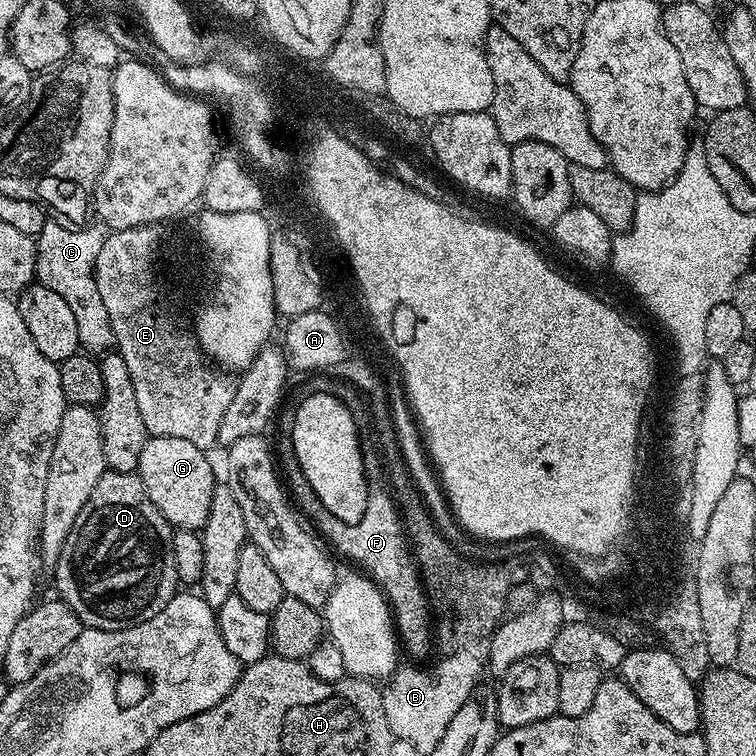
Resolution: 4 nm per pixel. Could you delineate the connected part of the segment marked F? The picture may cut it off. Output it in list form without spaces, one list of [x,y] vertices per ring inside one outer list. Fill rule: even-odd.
[[[292,439],[275,441],[274,448],[278,453],[279,467],[286,477],[286,487],[296,507],[307,516],[316,531],[337,553],[340,551],[346,559],[353,560],[360,567],[357,569],[376,583],[392,609],[394,627],[403,651],[405,648],[413,656],[413,661],[424,662],[422,660],[431,654],[432,648],[434,652],[434,617],[428,593],[424,591],[424,581],[420,579],[416,561],[410,551],[410,541],[397,501],[387,492],[373,492],[366,506],[366,514],[362,514],[356,524],[336,521],[326,510],[326,506],[316,503],[314,490],[310,490],[310,482],[306,482],[302,466],[298,466]]]

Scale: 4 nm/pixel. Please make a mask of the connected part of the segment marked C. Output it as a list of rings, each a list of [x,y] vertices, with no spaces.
[[[56,218],[45,219],[36,240],[36,280],[42,286],[54,290],[54,294],[59,294],[69,304],[78,322],[81,349],[88,354],[103,354],[114,344],[110,314],[106,314],[106,306],[98,295],[96,281],[96,259],[98,250],[102,250],[106,232],[96,222],[89,228],[80,227],[84,226],[69,226]]]

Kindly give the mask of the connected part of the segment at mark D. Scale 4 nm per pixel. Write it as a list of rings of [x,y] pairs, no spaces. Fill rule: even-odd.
[[[105,470],[94,486],[94,494],[82,506],[70,534],[66,534],[60,557],[56,560],[56,588],[59,599],[78,614],[84,628],[122,630],[138,626],[158,614],[174,598],[181,583],[172,549],[174,529],[162,518],[158,506],[150,502],[146,486],[142,486],[136,472]]]

